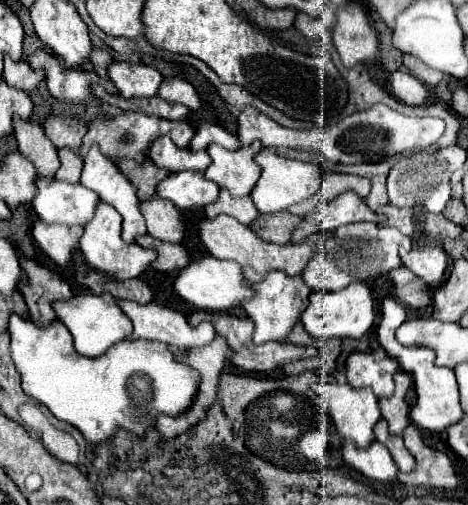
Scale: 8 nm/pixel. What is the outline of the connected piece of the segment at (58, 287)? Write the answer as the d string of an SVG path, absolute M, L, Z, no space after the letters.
M22 251L18 255L20 255L22 269L28 275L28 285L24 285L22 291L24 291L26 305L30 309L30 317L36 325L46 327L52 321L56 321L54 303L72 297L72 291L70 291L68 283L64 283L60 279L60 275L26 259L22 255Z

